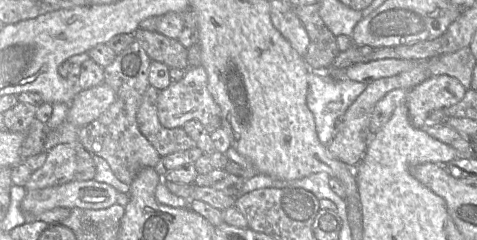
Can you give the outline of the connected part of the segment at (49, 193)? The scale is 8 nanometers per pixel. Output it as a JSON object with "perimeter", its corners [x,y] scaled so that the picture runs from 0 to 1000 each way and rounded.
{"perimeter":[[[151,750],[124,775],[57,792],[42,867],[55,925],[69,925],[94,875],[124,858],[220,871],[245,846],[245,817],[247,796],[224,763]]]}

